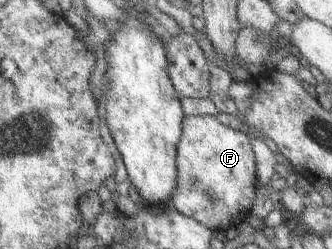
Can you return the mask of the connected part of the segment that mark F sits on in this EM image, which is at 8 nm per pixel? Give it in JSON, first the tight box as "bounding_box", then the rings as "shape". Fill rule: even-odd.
{"bounding_box":[166,115,258,232],"shape":[[[209,115],[185,116],[181,134],[175,157],[177,191],[166,206],[210,231],[225,232],[244,224],[251,214],[258,188],[256,162],[248,135],[228,128]]]}

